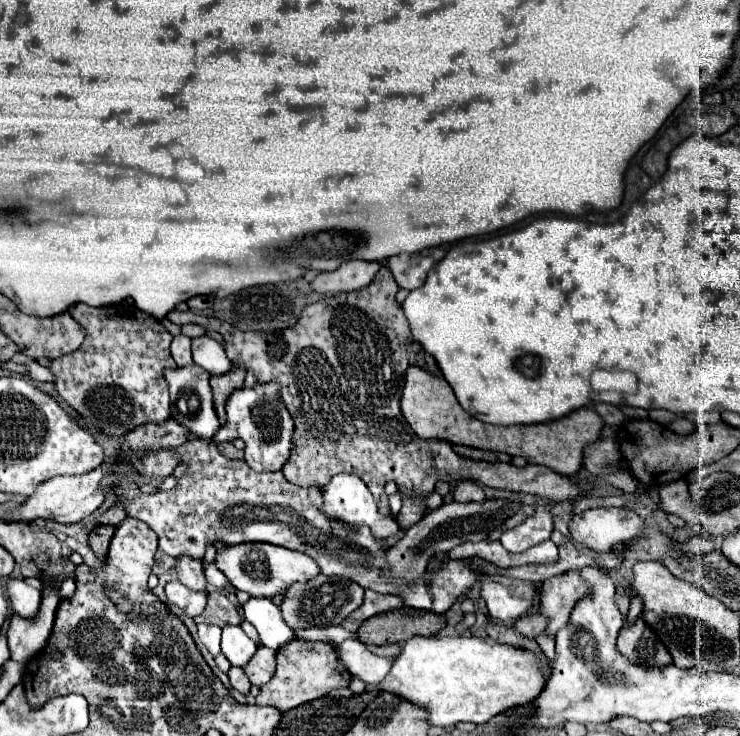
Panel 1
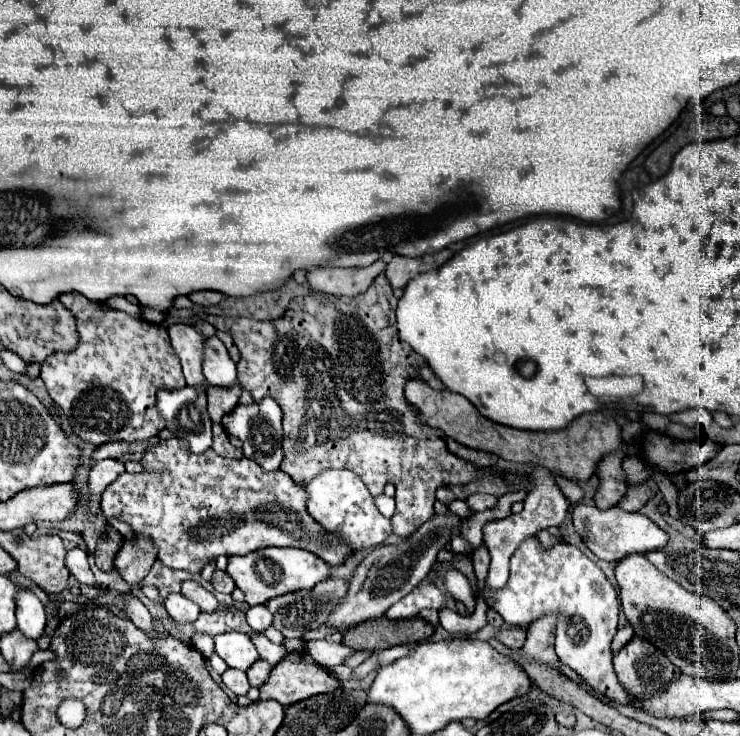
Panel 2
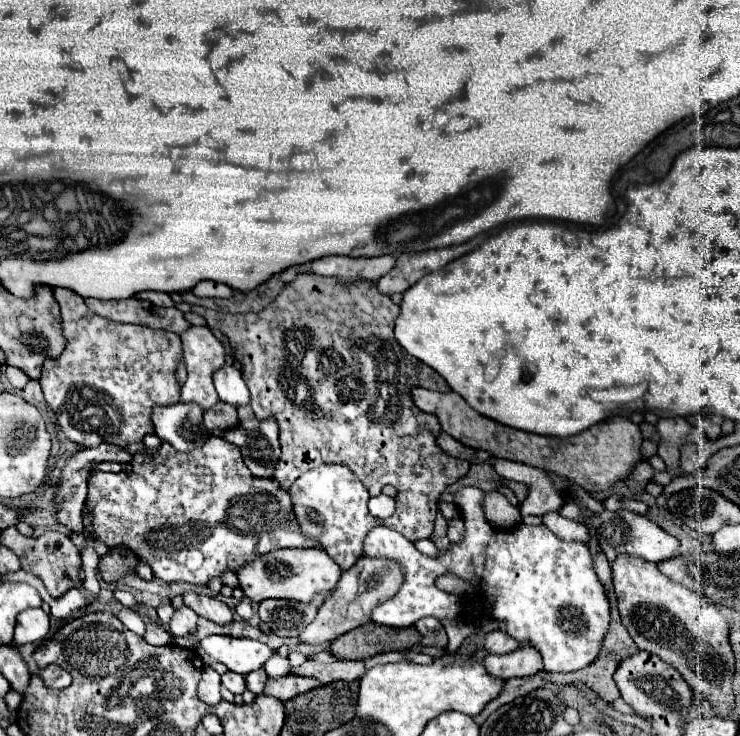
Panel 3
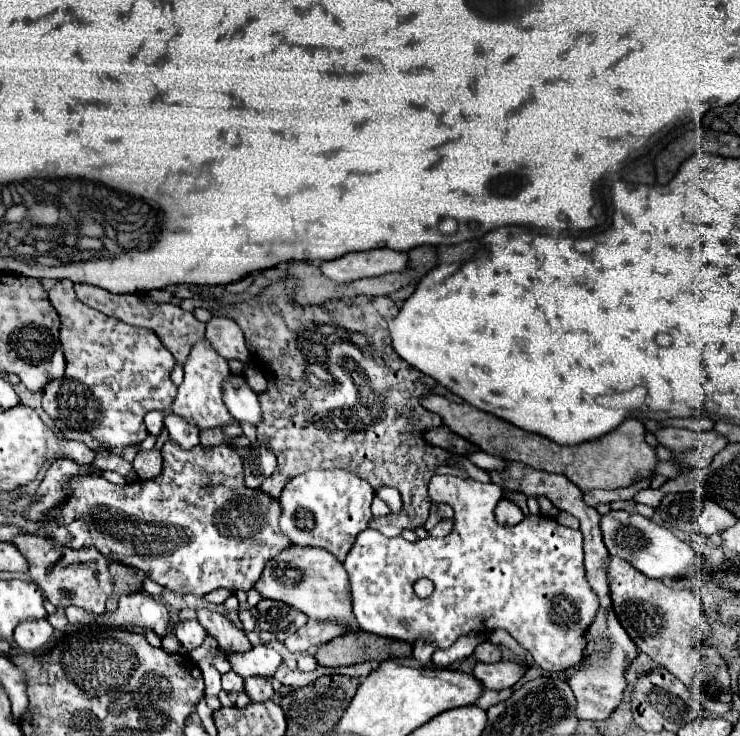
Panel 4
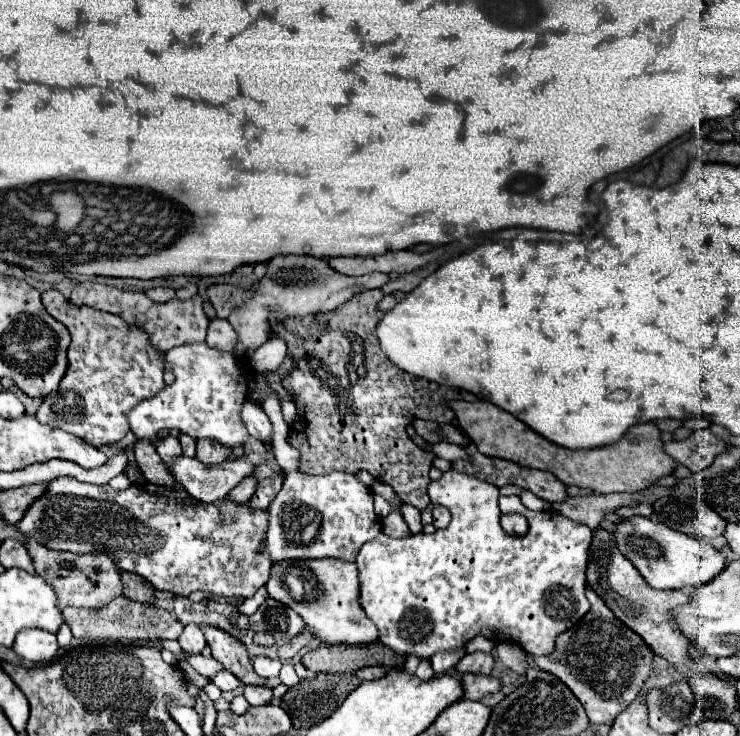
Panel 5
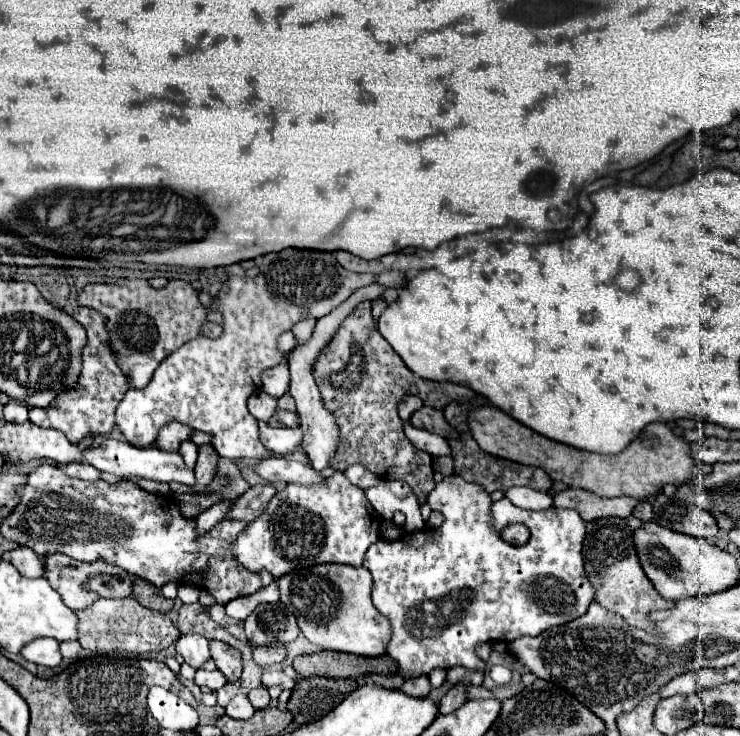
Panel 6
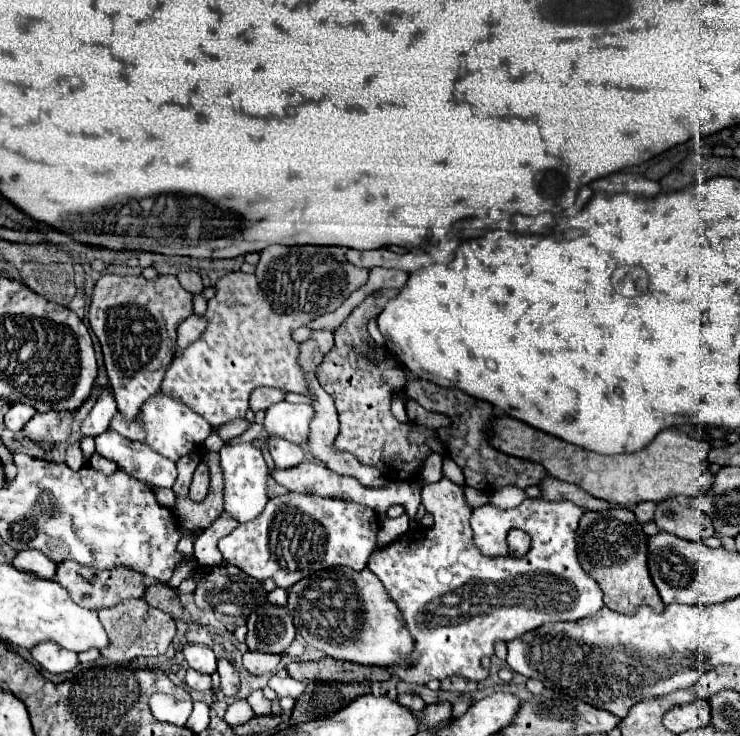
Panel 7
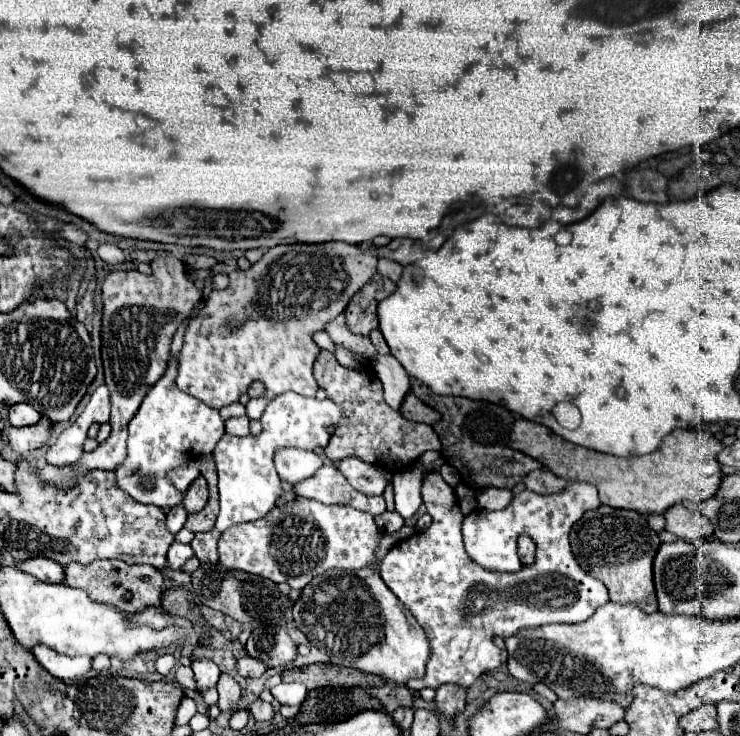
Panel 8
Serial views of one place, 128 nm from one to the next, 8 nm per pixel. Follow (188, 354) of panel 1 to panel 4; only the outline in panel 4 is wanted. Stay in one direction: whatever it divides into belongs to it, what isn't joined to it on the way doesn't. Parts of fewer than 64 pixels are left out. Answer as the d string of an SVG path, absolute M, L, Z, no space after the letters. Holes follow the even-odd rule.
M194 344L190 350L190 356L186 358L186 362L182 364L184 368L184 382L178 386L178 394L174 398L174 402L164 408L164 410L152 410L146 412L144 416L144 424L148 434L158 436L164 428L164 416L176 414L180 418L184 418L186 422L194 424L198 430L212 430L212 428L224 428L226 424L232 424L232 414L228 412L222 396L224 396L224 380L230 376L230 368L228 362L210 348L210 344Z

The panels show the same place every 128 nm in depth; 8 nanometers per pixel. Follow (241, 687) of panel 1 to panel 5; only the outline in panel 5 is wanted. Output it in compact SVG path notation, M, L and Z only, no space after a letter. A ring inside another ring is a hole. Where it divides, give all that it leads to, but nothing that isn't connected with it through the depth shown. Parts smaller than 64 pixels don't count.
M228 670L216 672L214 676L210 676L210 680L212 680L220 690L234 690L234 688L240 686L240 680L238 680L232 672L228 672Z

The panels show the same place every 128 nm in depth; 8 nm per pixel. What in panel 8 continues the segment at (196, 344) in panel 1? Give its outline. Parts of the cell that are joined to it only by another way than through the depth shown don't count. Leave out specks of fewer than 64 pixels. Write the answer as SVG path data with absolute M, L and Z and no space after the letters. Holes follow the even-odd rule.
M282 448L274 456L274 464L280 480L292 486L314 476L314 472L318 472L324 466L322 458L316 452L298 450L298 448Z

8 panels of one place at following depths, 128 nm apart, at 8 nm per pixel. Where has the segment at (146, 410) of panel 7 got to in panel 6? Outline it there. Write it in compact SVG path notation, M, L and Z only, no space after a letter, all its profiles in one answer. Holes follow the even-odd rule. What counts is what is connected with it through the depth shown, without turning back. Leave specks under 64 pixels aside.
M170 420L166 424L166 428L160 428L158 438L156 438L156 446L164 452L178 452L180 444L184 440L190 440L194 428L188 428L188 424L178 422L178 420Z

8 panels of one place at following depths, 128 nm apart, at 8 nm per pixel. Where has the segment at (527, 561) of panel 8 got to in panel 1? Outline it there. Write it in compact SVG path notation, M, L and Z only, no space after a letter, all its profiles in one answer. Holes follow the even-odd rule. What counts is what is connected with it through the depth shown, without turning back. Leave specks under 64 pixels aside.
M470 480L460 482L454 490L454 500L456 502L478 502L478 504L482 504L484 498L486 498L484 490L476 482L470 482Z

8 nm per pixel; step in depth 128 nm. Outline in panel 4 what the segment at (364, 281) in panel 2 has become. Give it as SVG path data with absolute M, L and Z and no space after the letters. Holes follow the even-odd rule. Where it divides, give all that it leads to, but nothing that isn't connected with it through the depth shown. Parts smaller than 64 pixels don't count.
M376 248L368 252L350 252L332 262L322 262L320 270L334 282L352 282L358 278L372 278L408 268L408 254L390 248Z

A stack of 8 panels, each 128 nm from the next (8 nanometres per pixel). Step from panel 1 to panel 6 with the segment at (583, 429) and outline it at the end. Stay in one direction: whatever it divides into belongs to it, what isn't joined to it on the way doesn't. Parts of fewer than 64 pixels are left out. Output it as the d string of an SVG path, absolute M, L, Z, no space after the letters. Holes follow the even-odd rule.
M482 406L478 410L472 410L468 416L468 426L472 430L474 440L484 452L506 460L514 460L518 464L538 466L552 480L564 482L566 486L590 490L602 498L630 496L636 500L646 500L650 496L656 496L664 484L682 486L688 480L694 480L696 458L692 454L690 444L660 422L644 428L644 432L624 452L614 456L576 450L572 446L550 440L520 424L512 416L504 414L496 406Z

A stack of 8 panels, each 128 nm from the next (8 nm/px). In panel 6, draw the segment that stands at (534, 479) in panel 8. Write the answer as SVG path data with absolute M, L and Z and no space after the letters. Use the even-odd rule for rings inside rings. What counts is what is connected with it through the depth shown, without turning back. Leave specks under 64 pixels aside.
M566 488L554 494L554 506L576 510L582 520L590 522L604 516L622 516L628 518L636 506L636 500L624 498L600 498L582 488Z

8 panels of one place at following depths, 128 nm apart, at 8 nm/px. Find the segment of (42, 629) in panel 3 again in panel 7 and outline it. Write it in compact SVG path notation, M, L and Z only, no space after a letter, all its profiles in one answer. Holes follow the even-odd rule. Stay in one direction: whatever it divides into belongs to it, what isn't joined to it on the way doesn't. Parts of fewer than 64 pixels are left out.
M42 642L38 646L34 646L32 650L32 656L34 660L48 672L52 674L64 674L64 672L72 672L80 660L78 660L78 654L70 652L70 650L64 650L60 648L58 644L54 642Z

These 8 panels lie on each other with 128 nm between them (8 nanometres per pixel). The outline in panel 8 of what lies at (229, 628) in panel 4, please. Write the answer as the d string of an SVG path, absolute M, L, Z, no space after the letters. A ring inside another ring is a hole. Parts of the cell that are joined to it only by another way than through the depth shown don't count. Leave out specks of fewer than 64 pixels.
M222 674L220 680L218 680L218 708L220 712L234 712L236 710L236 704L240 700L240 686L234 678L230 678L228 674Z

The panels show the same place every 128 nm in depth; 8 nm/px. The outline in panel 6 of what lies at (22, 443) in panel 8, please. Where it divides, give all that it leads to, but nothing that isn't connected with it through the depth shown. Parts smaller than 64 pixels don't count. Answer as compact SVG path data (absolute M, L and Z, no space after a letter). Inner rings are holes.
M78 308L74 318L86 328L88 344L82 354L82 374L78 380L78 388L72 392L64 392L58 396L56 404L48 408L30 408L30 422L40 428L54 428L66 434L70 442L80 442L88 434L106 434L114 428L114 410L128 392L128 380L116 364L114 354L108 346L108 334L104 328L104 320L98 312L88 308Z

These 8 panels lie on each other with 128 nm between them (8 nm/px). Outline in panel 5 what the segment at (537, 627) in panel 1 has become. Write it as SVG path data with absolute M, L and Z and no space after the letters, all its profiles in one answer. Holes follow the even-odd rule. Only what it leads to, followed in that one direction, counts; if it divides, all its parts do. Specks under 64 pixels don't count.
M474 652L474 654L466 654L458 664L456 664L456 670L462 672L462 674L490 674L492 672L492 666L494 666L494 660L490 654L484 654L484 652Z

